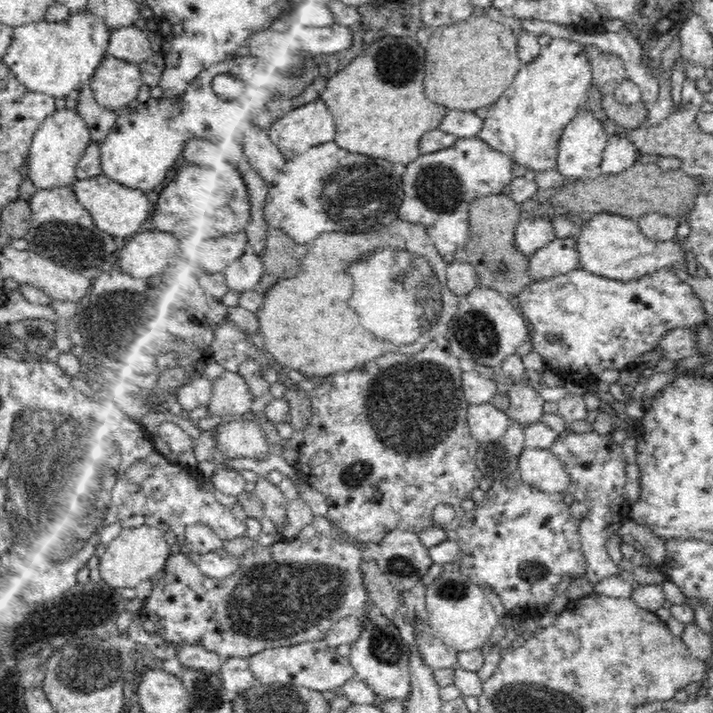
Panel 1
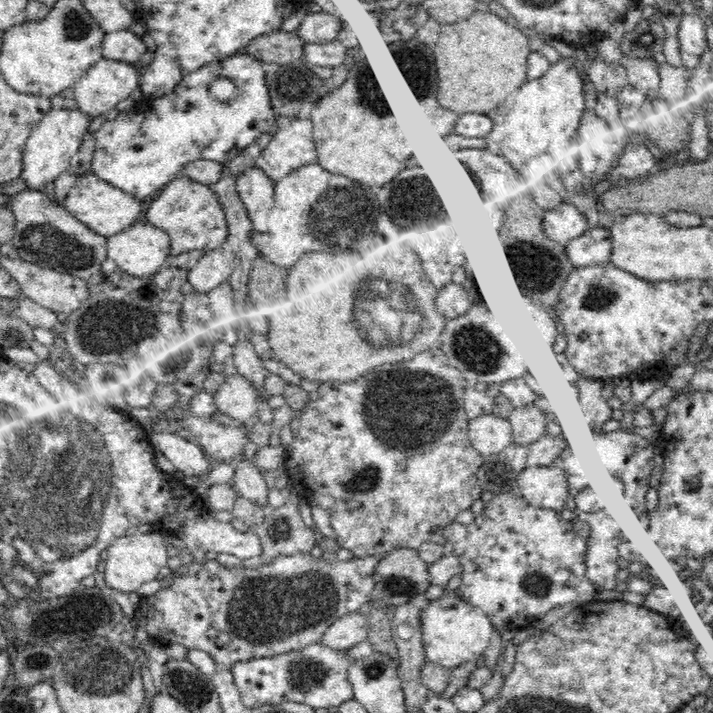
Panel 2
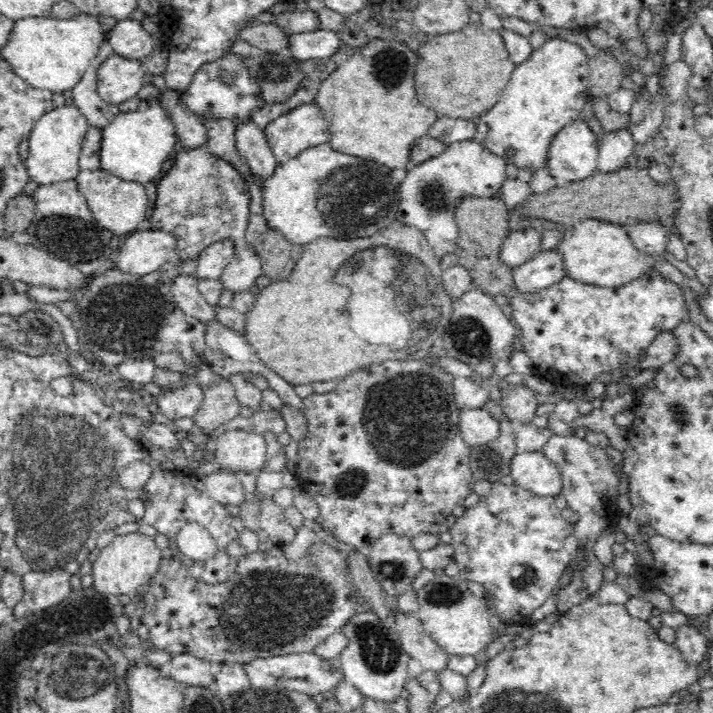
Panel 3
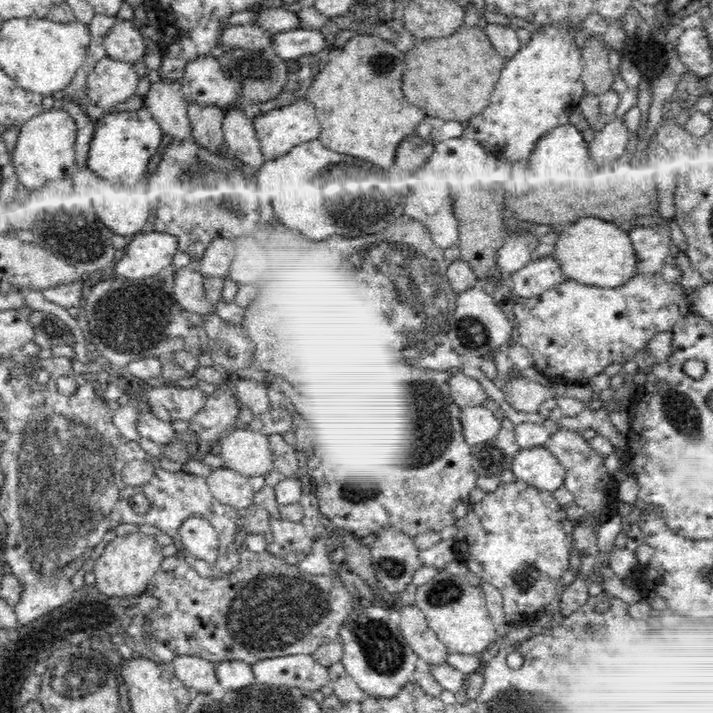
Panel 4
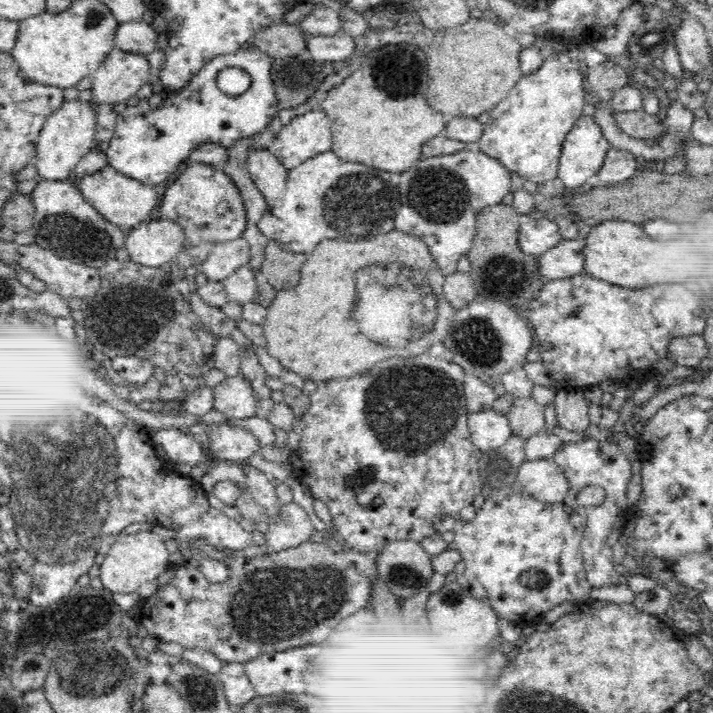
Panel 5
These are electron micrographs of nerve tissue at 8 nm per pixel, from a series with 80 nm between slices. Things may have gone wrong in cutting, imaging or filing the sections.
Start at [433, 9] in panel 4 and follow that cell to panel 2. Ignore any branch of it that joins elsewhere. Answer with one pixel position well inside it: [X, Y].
[448, 2]

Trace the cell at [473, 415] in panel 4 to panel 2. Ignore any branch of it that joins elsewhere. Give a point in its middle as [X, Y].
[490, 435]

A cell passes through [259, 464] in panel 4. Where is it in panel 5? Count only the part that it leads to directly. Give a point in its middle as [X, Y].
[230, 442]

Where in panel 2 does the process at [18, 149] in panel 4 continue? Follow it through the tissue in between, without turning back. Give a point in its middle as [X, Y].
[55, 140]

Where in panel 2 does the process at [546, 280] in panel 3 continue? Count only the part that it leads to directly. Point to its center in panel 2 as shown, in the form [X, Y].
[597, 248]

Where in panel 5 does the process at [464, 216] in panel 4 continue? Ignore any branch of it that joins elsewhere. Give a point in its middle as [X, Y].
[499, 270]

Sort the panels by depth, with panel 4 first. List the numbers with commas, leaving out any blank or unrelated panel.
4, 3, 1, 5, 2

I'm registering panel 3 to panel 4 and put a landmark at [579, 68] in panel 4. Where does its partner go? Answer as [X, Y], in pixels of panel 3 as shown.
[586, 67]

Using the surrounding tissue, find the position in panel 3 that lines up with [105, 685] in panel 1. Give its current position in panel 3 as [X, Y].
[102, 691]

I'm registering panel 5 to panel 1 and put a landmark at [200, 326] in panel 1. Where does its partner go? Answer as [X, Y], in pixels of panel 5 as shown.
[197, 333]

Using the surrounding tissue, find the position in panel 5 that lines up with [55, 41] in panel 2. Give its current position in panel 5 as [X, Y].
[74, 30]

